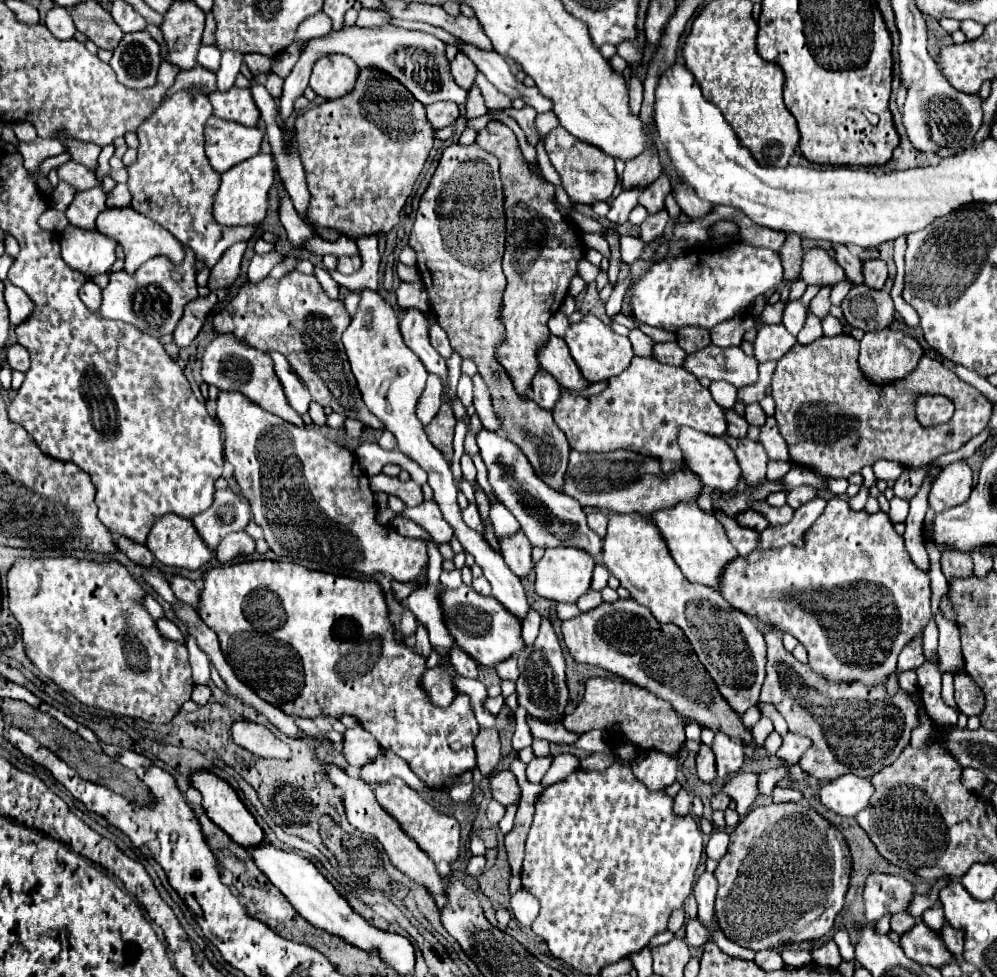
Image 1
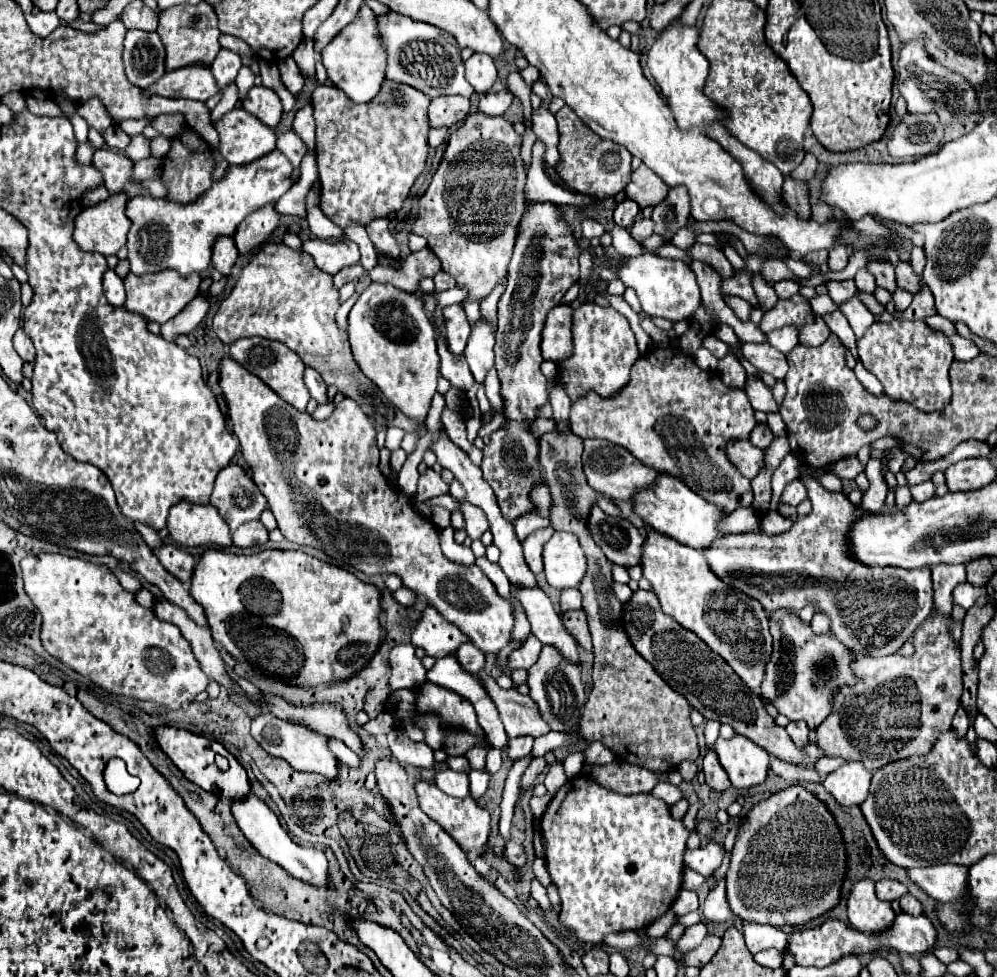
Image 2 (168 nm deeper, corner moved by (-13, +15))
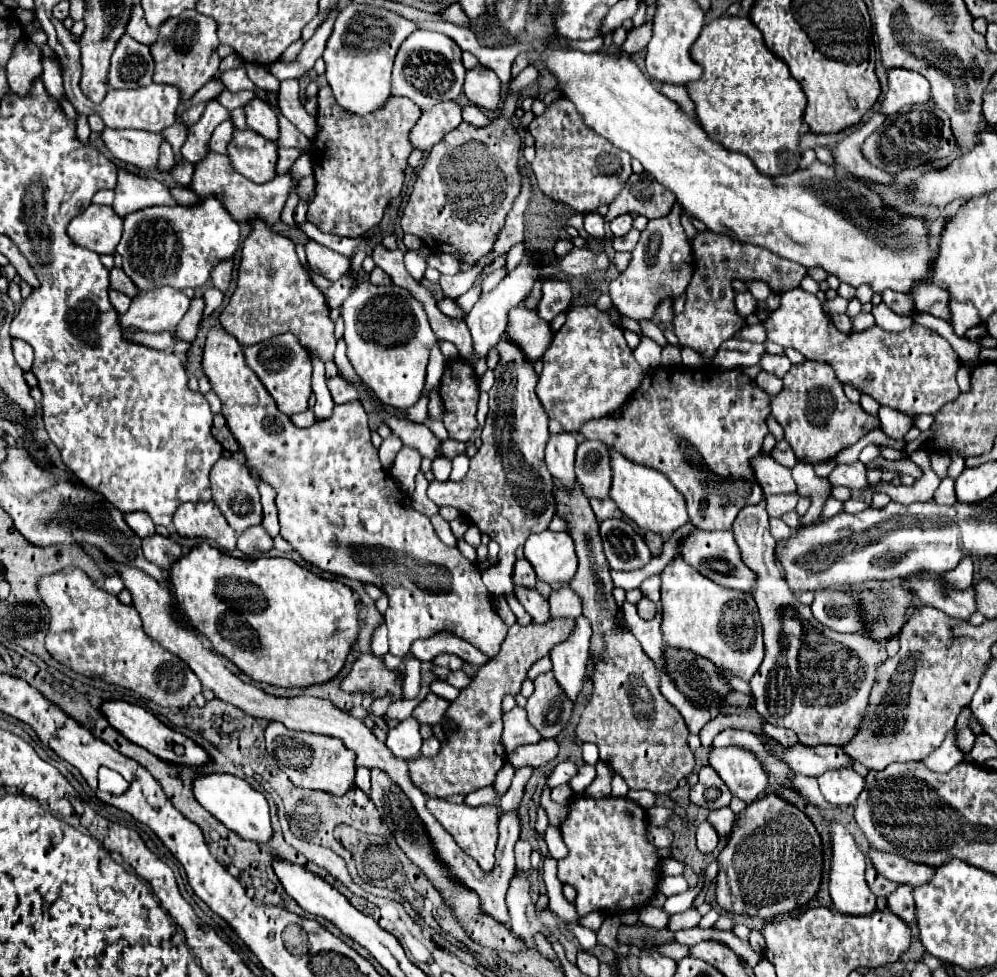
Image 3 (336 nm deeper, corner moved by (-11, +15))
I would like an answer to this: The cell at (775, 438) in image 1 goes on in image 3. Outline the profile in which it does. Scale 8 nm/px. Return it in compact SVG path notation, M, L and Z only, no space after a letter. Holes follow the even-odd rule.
M761 371L755 381L757 381L757 385L759 385L763 391L767 391L769 395L777 395L777 393L781 391L781 379L775 377L775 375L769 375L767 371Z

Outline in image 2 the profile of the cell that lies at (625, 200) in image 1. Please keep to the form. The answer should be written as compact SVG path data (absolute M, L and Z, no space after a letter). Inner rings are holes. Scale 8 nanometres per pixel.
M623 199L621 203L617 203L615 207L615 213L613 213L613 221L621 227L627 227L635 221L635 217L639 215L641 207L635 203L635 201L629 201L629 199Z

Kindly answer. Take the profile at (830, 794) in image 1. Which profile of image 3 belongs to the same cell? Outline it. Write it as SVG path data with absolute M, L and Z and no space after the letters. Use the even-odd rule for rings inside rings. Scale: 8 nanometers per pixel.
M851 767L833 769L819 777L819 787L821 787L823 797L829 803L833 803L837 807L847 807L847 805L853 805L855 799L859 797L859 793L863 791L865 779Z

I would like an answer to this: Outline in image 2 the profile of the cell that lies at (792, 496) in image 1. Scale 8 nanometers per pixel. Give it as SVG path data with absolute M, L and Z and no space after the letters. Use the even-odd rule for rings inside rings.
M795 479L795 481L791 481L787 487L785 487L785 491L783 491L783 495L781 495L781 501L783 503L789 503L789 505L793 505L793 507L797 507L801 501L805 501L807 499L807 493L805 493L805 483L801 481L801 479Z

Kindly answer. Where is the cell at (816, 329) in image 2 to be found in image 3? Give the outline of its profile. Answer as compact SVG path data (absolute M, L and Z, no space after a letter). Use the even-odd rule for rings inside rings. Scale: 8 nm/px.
M797 287L781 293L781 305L769 315L765 327L767 341L797 349L805 359L831 363L839 381L843 377L843 385L851 383L859 393L871 395L879 405L909 417L935 415L945 403L955 401L961 393L955 381L961 359L937 331L917 323L899 333L889 333L879 325L861 333L841 333L831 317L823 313L819 299Z

